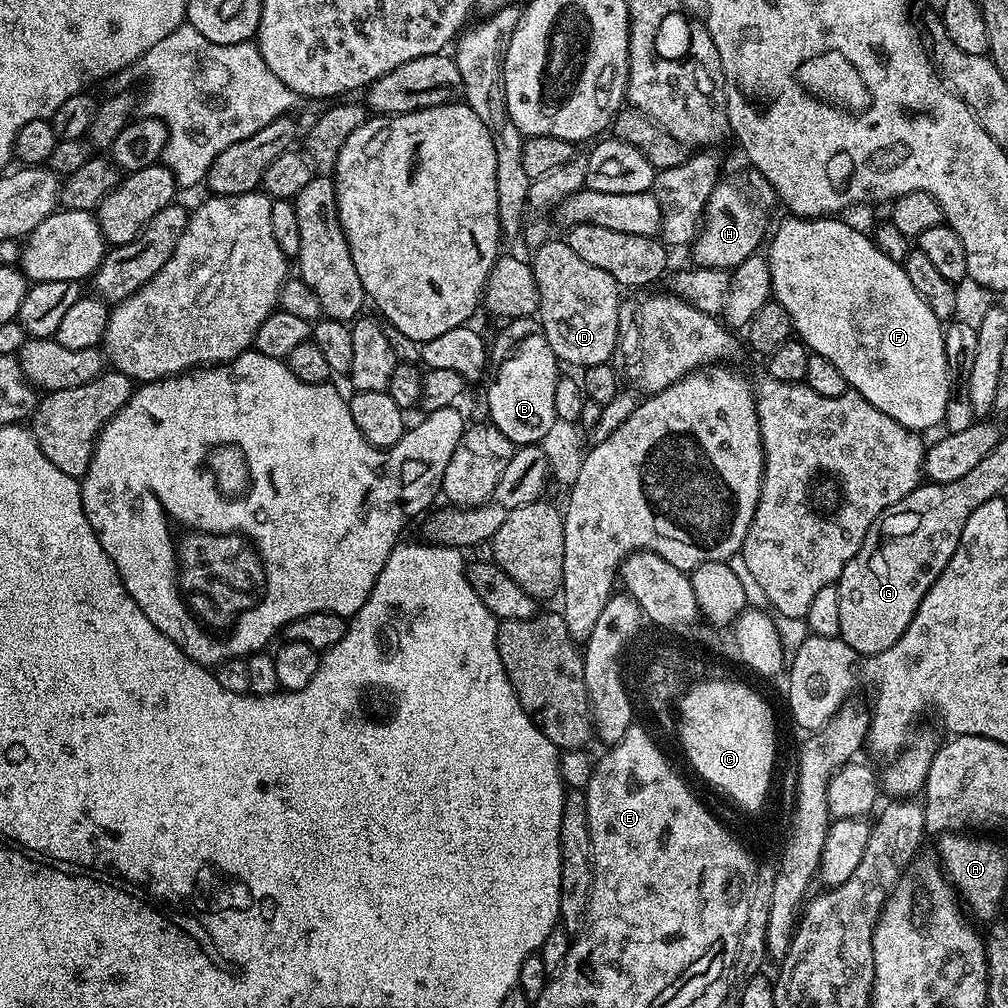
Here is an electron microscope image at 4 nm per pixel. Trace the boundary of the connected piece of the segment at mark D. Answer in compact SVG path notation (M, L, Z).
M549 238L533 254L530 263L540 295L538 319L557 361L573 364L577 370L609 363L617 355L620 342L618 310L622 285L606 270L598 270L598 266L578 258L567 239Z

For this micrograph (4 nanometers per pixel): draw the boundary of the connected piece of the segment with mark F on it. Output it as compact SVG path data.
M789 215L787 219L777 226L776 237L772 240L772 249L766 252L766 259L772 275L772 300L780 304L782 310L786 310L786 314L790 314L793 333L798 337L800 343L808 347L809 353L834 362L834 366L842 373L842 378L846 378L849 389L854 390L862 398L866 398L866 402L870 402L870 406L882 410L882 414L894 418L894 422L898 422L903 428L924 434L927 433L927 428L932 428L935 424L943 425L946 402L950 398L952 389L946 366L945 325L934 314L934 310L930 310L930 306L926 306L926 302L922 302L922 294L918 294L918 290L914 290L910 278L906 278L903 263L886 258L886 254L882 254L882 250L876 248L875 239L869 233L867 236L866 233L859 232L854 225L847 224L844 218L805 218Z

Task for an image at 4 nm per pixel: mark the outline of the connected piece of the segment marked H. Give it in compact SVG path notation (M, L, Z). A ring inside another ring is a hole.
M721 182L710 194L710 202L704 211L704 223L695 240L690 245L690 251L697 265L701 268L737 268L746 258L757 255L760 243L764 240L764 231L768 228L768 208L758 201L752 200L752 196L744 188L736 184Z

